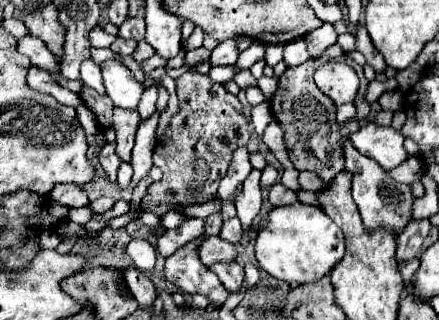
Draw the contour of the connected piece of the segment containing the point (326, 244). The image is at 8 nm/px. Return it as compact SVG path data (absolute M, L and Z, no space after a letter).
M297 201L295 205L275 207L261 219L255 253L261 269L275 279L287 281L291 287L297 287L329 275L345 255L345 239L343 231L321 207L303 205Z

